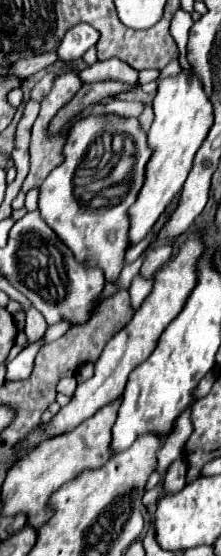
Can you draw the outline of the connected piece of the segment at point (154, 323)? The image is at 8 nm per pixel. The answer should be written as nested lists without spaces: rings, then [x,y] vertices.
[[[201,234],[189,236],[189,240],[181,246],[179,256],[155,274],[155,286],[153,286],[151,294],[145,298],[145,302],[141,304],[141,308],[133,314],[131,322],[123,330],[119,330],[119,334],[115,334],[111,338],[111,342],[107,342],[107,346],[101,352],[99,360],[95,362],[95,374],[93,374],[93,378],[77,384],[77,390],[71,396],[69,404],[63,406],[49,422],[43,422],[43,424],[35,426],[35,430],[27,438],[23,438],[23,442],[17,444],[17,460],[21,460],[23,456],[27,456],[43,440],[75,430],[83,420],[91,418],[101,406],[105,406],[105,404],[121,398],[121,394],[125,390],[125,384],[127,384],[127,378],[133,372],[133,368],[137,368],[143,360],[149,358],[149,354],[153,352],[153,348],[155,348],[161,332],[181,312],[181,308],[185,306],[191,290],[197,286],[195,260],[201,254],[201,250],[203,250]]]

